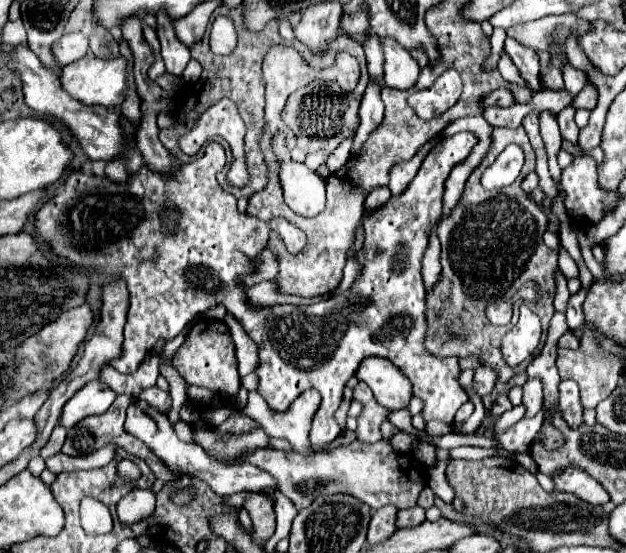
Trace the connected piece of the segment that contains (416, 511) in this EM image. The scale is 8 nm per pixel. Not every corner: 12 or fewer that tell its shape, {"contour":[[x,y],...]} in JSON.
{"contour":[[424,508],[398,512],[398,528],[422,524]]}

